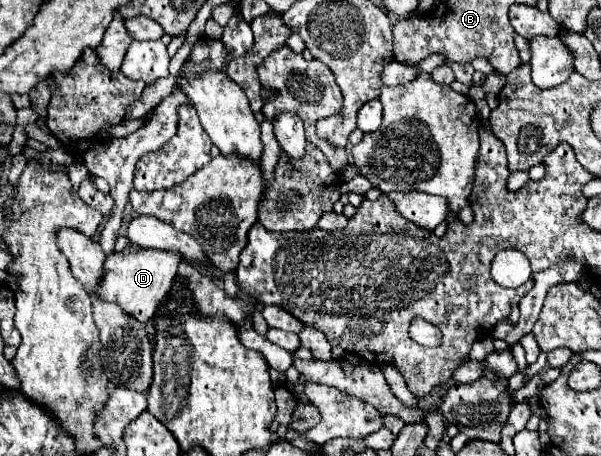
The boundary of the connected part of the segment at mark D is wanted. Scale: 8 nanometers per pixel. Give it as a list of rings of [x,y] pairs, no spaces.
[[[131,249],[127,253],[111,253],[105,261],[105,275],[99,283],[99,297],[105,301],[119,303],[125,313],[131,313],[137,321],[147,323],[157,305],[163,301],[173,285],[181,253],[161,249]]]

